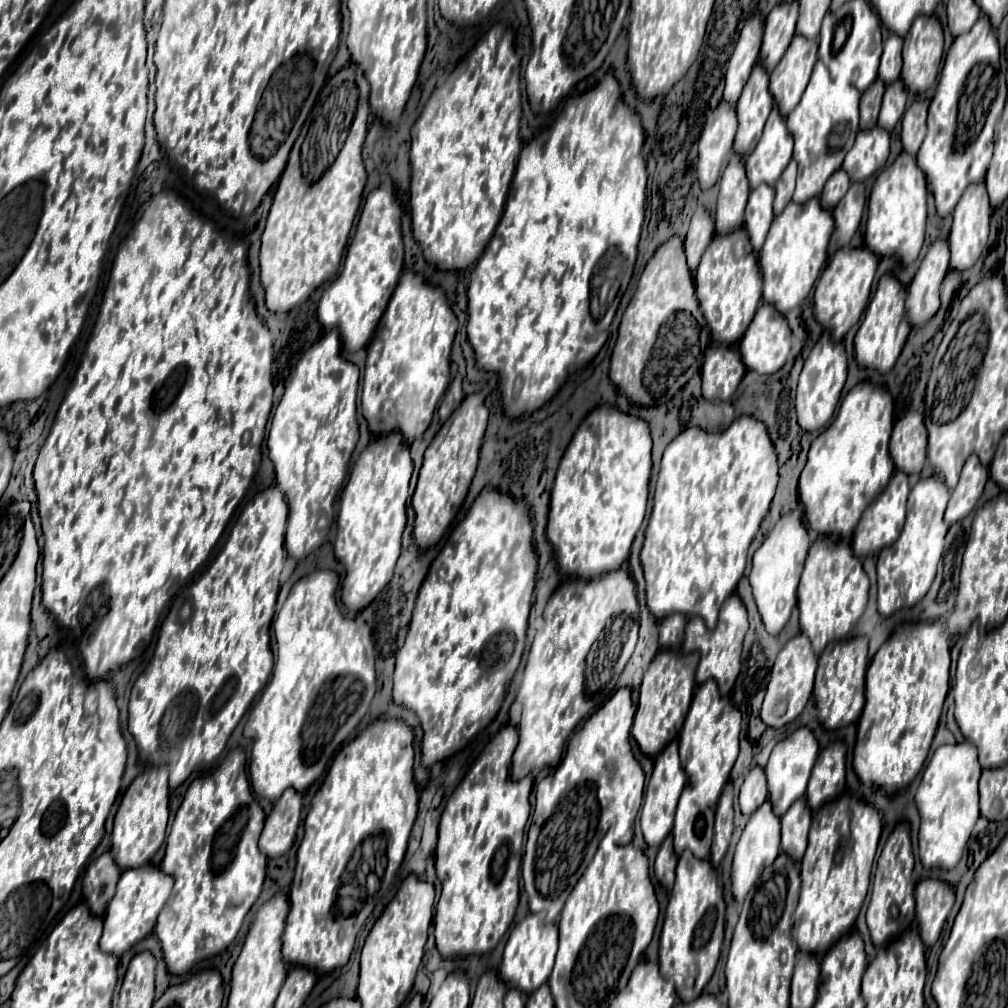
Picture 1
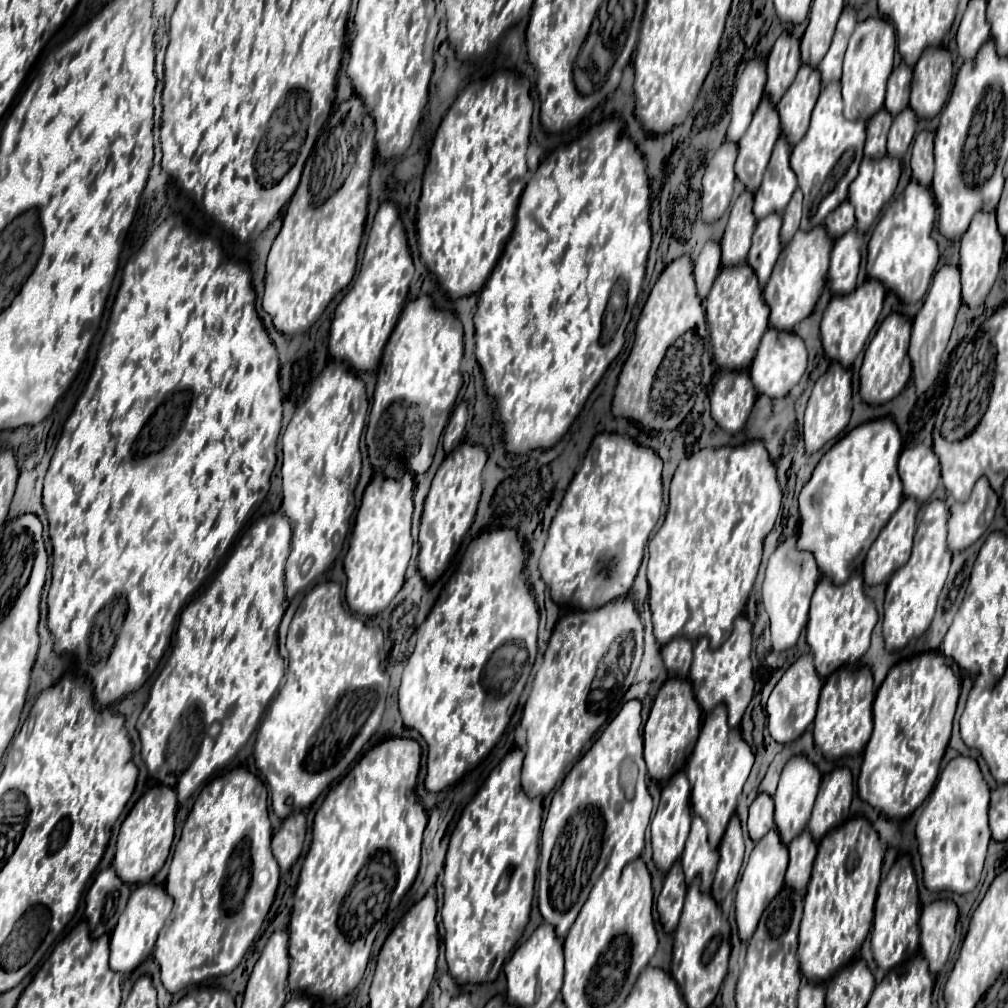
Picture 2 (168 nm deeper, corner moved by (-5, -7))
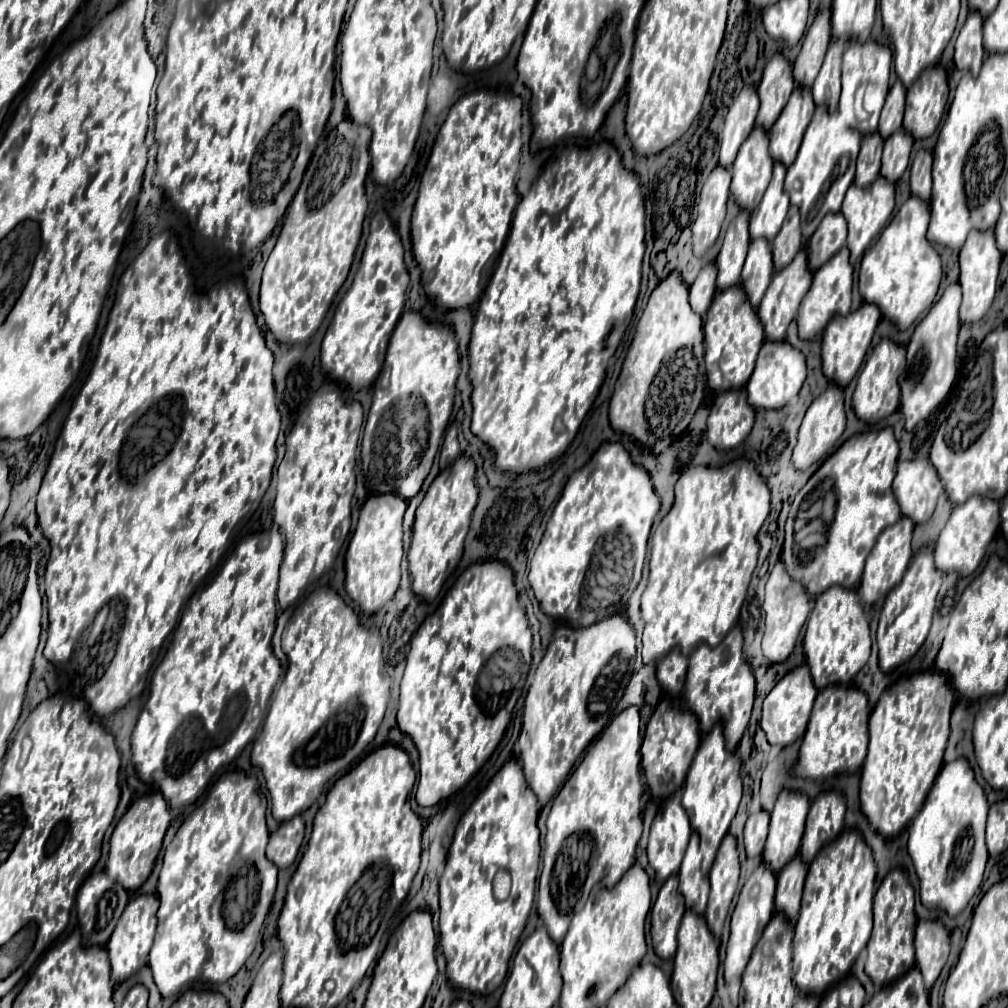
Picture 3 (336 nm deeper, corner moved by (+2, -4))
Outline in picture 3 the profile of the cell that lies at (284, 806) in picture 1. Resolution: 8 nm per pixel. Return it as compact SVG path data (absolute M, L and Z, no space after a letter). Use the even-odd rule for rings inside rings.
M296 815L294 819L282 823L278 827L278 831L274 831L270 835L266 857L278 869L286 869L294 863L298 849L302 845L302 839L304 839L304 819L300 815Z

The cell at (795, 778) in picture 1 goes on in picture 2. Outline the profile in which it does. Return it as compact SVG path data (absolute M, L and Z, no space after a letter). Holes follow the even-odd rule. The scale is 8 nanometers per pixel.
M797 754L787 760L787 764L781 772L781 778L779 778L777 792L773 796L773 800L775 800L775 826L777 826L781 840L785 844L789 844L799 832L803 832L807 828L819 784L821 784L821 772L805 754Z

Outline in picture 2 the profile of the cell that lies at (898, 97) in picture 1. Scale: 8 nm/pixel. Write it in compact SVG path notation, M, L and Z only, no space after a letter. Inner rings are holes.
M909 108L901 110L893 118L889 138L887 138L887 152L891 156L901 158L905 154L905 150L909 148L909 144L911 144L911 140L915 136L915 122L917 122L917 116Z

